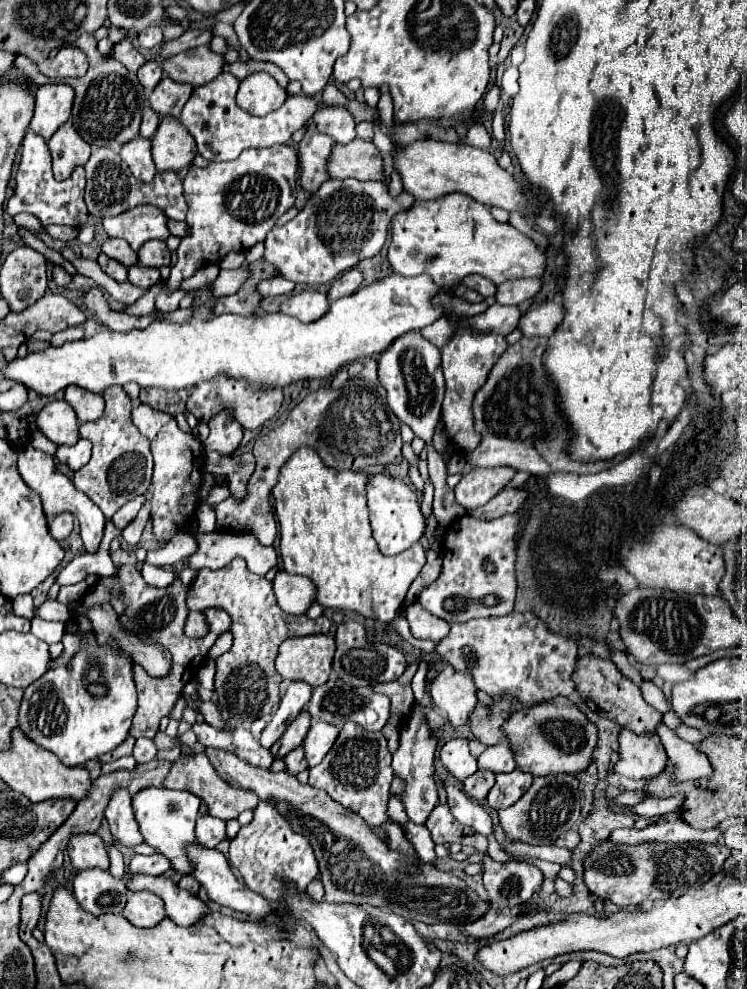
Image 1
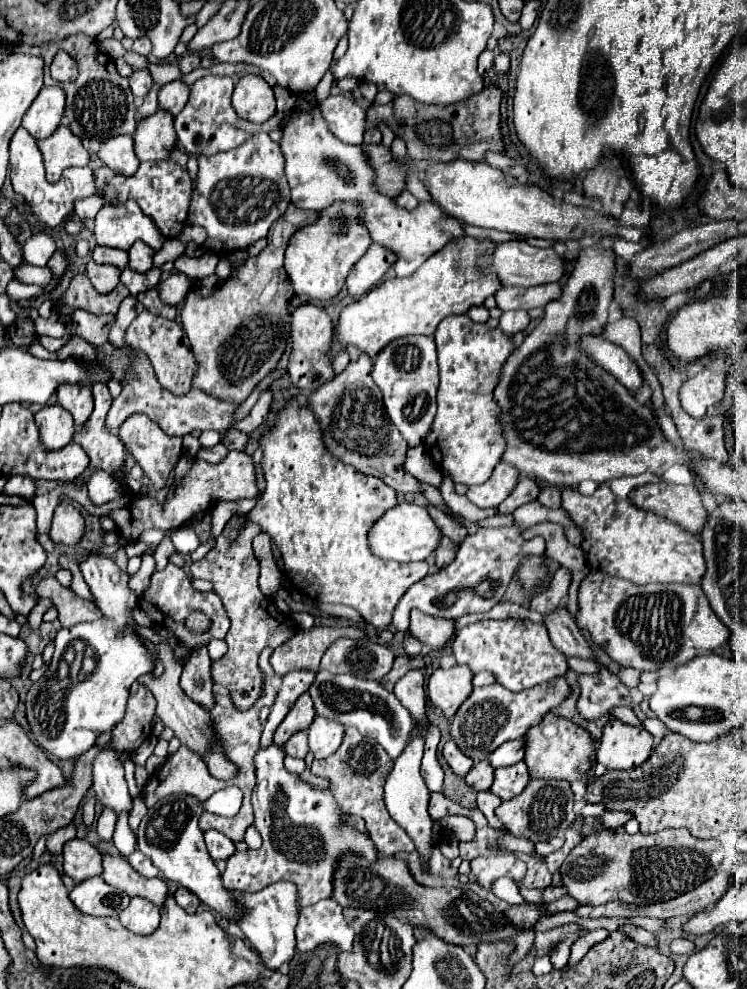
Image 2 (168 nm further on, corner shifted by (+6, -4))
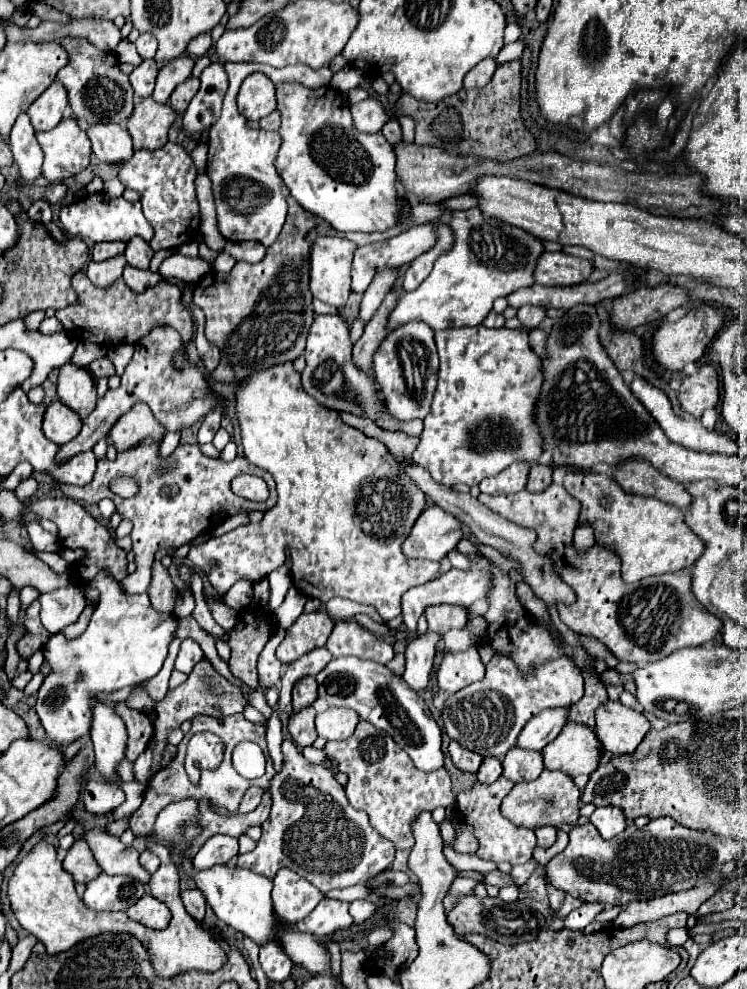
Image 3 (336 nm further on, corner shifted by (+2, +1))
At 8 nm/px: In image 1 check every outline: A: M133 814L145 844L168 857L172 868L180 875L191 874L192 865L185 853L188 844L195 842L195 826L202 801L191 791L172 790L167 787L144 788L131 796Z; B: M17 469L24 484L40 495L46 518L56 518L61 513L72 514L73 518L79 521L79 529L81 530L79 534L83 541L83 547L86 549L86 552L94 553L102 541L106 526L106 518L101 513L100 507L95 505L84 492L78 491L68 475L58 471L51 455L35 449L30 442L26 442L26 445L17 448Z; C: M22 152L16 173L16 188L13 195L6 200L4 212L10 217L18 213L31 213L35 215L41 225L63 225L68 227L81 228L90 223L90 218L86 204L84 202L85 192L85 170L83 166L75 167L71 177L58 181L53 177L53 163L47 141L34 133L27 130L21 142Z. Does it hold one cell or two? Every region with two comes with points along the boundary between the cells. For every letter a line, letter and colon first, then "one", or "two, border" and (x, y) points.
A: one
B: one
C: one

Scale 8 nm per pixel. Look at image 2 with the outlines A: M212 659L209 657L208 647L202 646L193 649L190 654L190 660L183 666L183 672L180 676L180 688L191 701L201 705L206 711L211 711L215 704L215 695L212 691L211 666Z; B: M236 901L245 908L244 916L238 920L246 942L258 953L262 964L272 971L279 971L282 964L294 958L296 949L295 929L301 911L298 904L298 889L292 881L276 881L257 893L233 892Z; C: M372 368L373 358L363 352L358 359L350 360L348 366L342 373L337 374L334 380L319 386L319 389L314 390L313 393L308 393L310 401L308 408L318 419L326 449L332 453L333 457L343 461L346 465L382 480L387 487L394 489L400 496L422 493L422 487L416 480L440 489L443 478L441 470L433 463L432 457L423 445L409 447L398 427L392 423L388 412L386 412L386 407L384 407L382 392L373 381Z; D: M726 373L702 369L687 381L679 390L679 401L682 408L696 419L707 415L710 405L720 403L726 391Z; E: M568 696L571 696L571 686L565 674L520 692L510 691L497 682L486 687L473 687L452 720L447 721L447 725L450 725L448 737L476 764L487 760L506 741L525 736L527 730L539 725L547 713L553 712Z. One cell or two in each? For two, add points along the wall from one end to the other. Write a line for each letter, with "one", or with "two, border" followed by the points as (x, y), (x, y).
A: one
B: one
C: two, border (409, 447), (406, 451), (404, 465), (417, 479)
D: one
E: one

